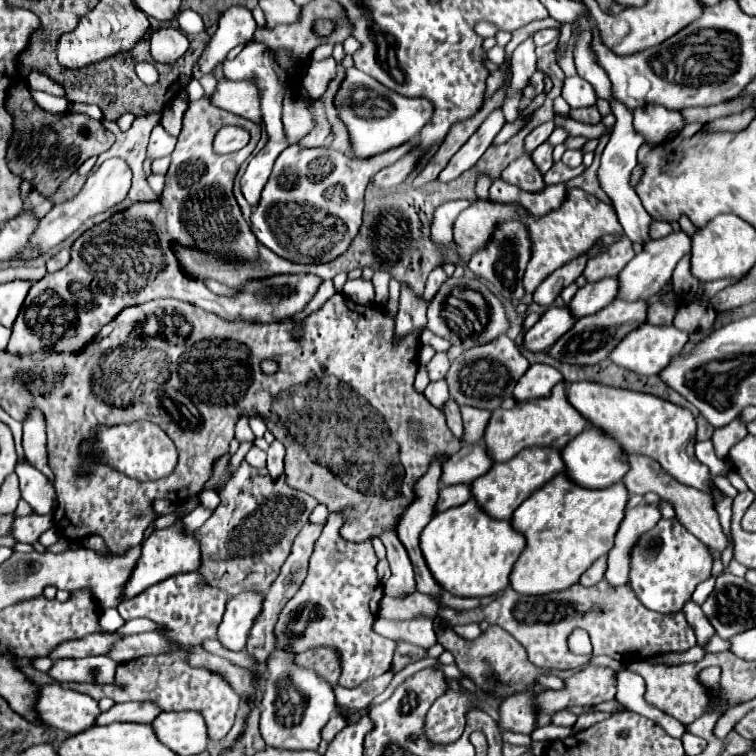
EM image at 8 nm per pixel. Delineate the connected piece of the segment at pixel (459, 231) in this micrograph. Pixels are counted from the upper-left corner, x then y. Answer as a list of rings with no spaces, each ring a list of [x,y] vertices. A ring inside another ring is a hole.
[[[476,200],[466,210],[462,210],[460,216],[454,222],[454,240],[458,242],[458,252],[460,252],[462,260],[470,260],[472,250],[476,250],[476,248],[480,248],[480,246],[484,246],[488,242],[488,238],[492,236],[498,222],[504,222],[504,220],[514,218],[514,216],[518,216],[514,212],[514,206],[496,206],[496,204],[488,202],[488,200]]]

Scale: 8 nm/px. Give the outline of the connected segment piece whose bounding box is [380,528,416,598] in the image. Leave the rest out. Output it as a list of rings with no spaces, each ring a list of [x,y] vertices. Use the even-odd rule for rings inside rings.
[[[388,528],[380,534],[380,540],[386,546],[388,552],[388,562],[392,568],[392,576],[386,582],[386,594],[394,596],[394,598],[404,598],[406,594],[412,594],[416,588],[414,582],[414,572],[412,572],[412,562],[402,546],[402,542],[398,540],[398,534],[394,528]]]

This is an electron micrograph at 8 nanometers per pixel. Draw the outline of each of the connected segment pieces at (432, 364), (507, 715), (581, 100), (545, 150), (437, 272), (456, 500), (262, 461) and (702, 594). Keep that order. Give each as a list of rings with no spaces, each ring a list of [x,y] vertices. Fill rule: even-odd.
[[[436,354],[436,356],[426,364],[426,370],[428,370],[428,376],[430,376],[432,382],[444,378],[446,372],[448,372],[448,368],[450,368],[450,362],[448,362],[446,354]]]
[[[514,694],[498,706],[498,728],[500,732],[530,734],[534,730],[534,708],[530,694]]]
[[[572,76],[572,78],[564,80],[562,98],[570,104],[570,108],[584,108],[584,106],[592,106],[596,102],[594,88],[580,76]]]
[[[544,142],[544,144],[540,144],[532,154],[532,162],[538,166],[538,170],[542,172],[542,174],[546,174],[550,168],[552,168],[552,146],[548,144],[548,142]]]
[[[436,266],[432,272],[430,272],[430,276],[428,276],[428,282],[426,282],[426,290],[424,290],[424,300],[432,300],[434,298],[434,294],[436,294],[436,290],[442,286],[442,282],[444,282],[444,278],[446,278],[446,272],[444,272],[444,268],[442,266]]]
[[[446,486],[440,490],[434,512],[444,512],[450,508],[456,508],[468,500],[470,500],[470,488],[468,486]]]
[[[252,446],[244,460],[246,460],[250,466],[254,466],[254,468],[264,468],[264,466],[266,466],[266,452],[260,450],[260,448],[256,448],[256,446]]]
[[[714,578],[698,584],[696,590],[694,590],[694,594],[692,594],[692,600],[694,600],[696,604],[702,604],[702,602],[708,598],[708,594],[712,592],[712,588],[714,588]]]

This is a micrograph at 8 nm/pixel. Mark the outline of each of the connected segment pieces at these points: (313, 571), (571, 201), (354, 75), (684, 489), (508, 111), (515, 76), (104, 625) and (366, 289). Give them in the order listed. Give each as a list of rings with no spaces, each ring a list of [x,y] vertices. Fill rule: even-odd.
[[[340,514],[328,516],[308,562],[308,576],[294,598],[282,608],[274,638],[276,646],[292,656],[318,646],[334,648],[340,654],[340,686],[356,688],[392,668],[396,642],[374,632],[384,590],[376,576],[378,558],[372,544],[370,540],[358,544],[344,540],[340,536],[342,524]]]
[[[578,188],[568,192],[566,200],[562,202],[562,206],[558,210],[548,212],[540,220],[528,218],[526,224],[530,228],[530,240],[532,240],[532,258],[530,258],[526,274],[524,274],[524,290],[528,296],[536,290],[536,286],[552,270],[556,270],[564,262],[576,258],[576,254],[588,252],[598,238],[602,238],[606,234],[622,232],[618,218],[616,218],[616,212],[614,212],[614,206],[606,204],[606,202],[598,200],[596,196],[590,196]]]
[[[346,68],[346,76],[334,98],[334,108],[348,130],[350,148],[356,156],[380,154],[412,140],[432,116],[432,104],[428,100],[400,96],[356,68]]]
[[[626,452],[630,470],[624,476],[624,486],[628,490],[630,496],[634,494],[646,494],[646,492],[654,492],[660,496],[660,500],[666,500],[674,506],[676,510],[676,518],[686,526],[688,532],[692,532],[698,540],[702,540],[708,548],[712,548],[716,554],[722,554],[730,540],[724,534],[720,520],[718,520],[718,512],[714,510],[712,500],[706,494],[700,494],[700,490],[692,490],[692,486],[684,486],[682,482],[678,482],[676,478],[672,478],[656,460],[648,458],[648,456],[638,456],[638,454],[630,454]]]
[[[516,92],[512,98],[508,98],[506,102],[504,102],[504,106],[502,106],[502,110],[504,110],[504,116],[506,116],[506,120],[508,122],[514,122],[516,120],[516,116],[518,116],[518,104],[520,104],[520,94]]]
[[[528,36],[512,56],[512,86],[506,94],[512,94],[514,90],[522,90],[528,84],[528,78],[536,72],[536,54],[534,54],[534,40]]]
[[[116,608],[103,610],[99,617],[100,627],[109,633],[116,632],[124,623],[125,620],[123,620]]]
[[[356,278],[356,280],[346,282],[342,292],[350,300],[354,300],[356,304],[374,304],[374,296],[376,296],[372,280],[364,280],[364,278]]]

